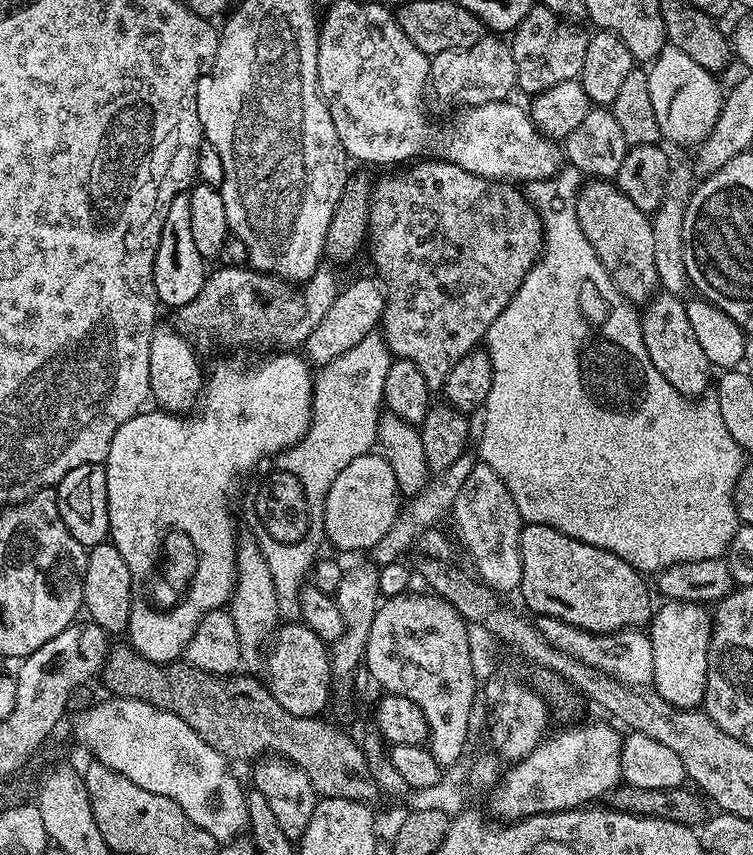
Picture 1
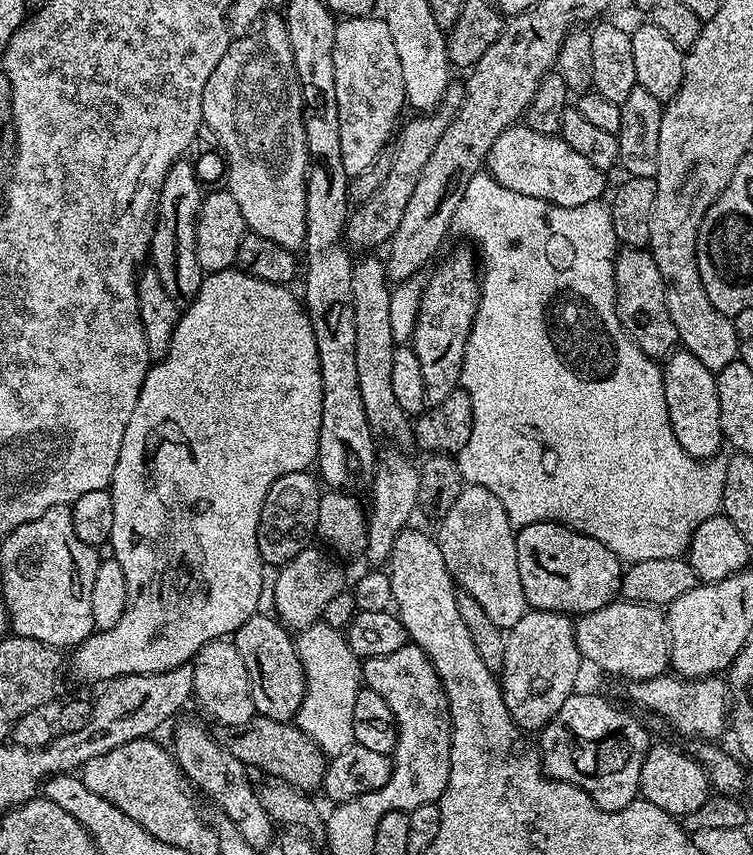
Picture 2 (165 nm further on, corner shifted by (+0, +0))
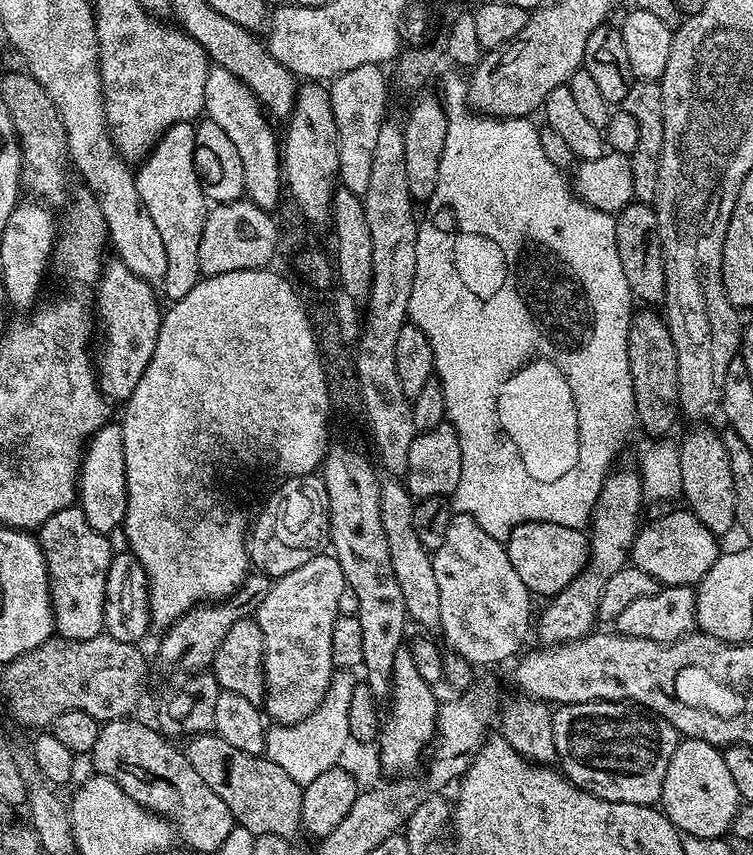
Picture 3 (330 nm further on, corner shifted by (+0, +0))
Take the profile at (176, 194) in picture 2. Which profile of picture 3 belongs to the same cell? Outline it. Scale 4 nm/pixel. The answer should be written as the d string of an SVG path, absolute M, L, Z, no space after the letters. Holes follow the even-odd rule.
M191 123L170 125L139 168L135 177L140 197L150 218L154 218L154 226L158 226L158 234L162 234L162 246L166 246L166 274L162 287L169 301L175 302L186 298L186 294L190 294L190 290L194 290L196 283L202 279L198 246L202 242L204 219L210 211L198 171L195 127Z

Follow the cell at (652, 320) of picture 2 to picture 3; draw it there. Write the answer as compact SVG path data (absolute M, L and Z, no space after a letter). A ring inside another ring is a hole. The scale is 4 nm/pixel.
M640 310L633 315L632 325L628 331L628 357L630 358L630 374L632 375L632 385L634 386L634 402L636 403L636 419L639 427L644 427L645 432L650 438L664 438L669 434L668 431L676 424L676 419L681 419L682 413L680 410L680 387L678 386L678 358L676 357L676 351L674 350L674 342L670 338L670 330L668 329L665 317L656 310Z

